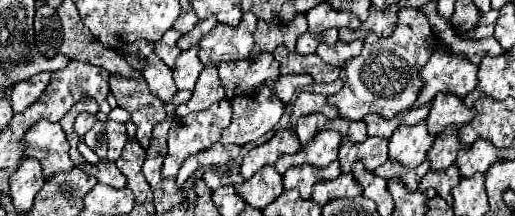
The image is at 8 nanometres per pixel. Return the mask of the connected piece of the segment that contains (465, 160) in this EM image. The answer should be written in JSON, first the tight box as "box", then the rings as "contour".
{"box":[457,139,499,177],"contour":[[[479,139],[473,147],[463,149],[457,157],[457,167],[461,177],[473,177],[475,173],[485,173],[489,165],[499,161],[499,149],[487,139]]]}

